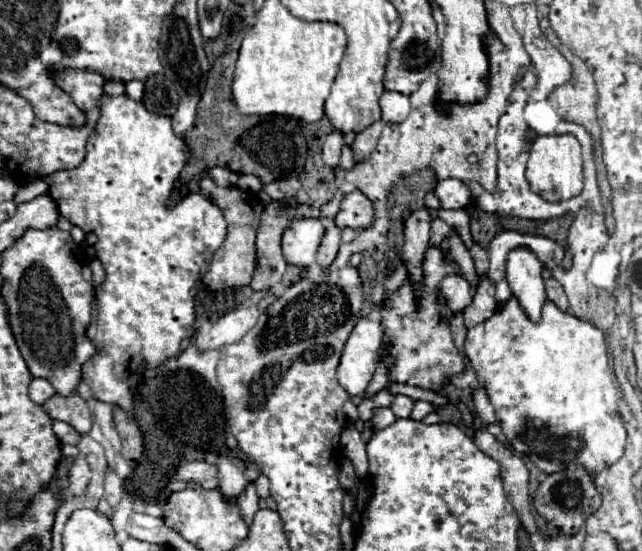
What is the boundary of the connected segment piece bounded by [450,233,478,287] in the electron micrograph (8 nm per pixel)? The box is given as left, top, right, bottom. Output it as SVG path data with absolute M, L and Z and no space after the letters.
M456 233L450 235L450 255L452 255L452 259L456 261L456 265L460 267L462 275L466 277L466 281L468 281L472 287L476 287L476 285L478 285L478 273L474 273L474 261L472 261L468 249L464 247L464 243L458 239Z

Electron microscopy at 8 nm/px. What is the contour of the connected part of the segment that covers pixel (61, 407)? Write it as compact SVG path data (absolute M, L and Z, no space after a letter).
M56 393L42 407L52 419L60 419L60 421L72 425L82 435L88 433L90 427L92 427L92 417L90 417L90 411L88 411L88 403L78 393L72 393L68 397L62 397L60 393Z

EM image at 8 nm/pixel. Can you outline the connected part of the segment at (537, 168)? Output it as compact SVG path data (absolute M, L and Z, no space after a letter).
M570 133L538 137L530 149L526 179L530 189L550 203L576 197L582 191L582 149L578 139Z

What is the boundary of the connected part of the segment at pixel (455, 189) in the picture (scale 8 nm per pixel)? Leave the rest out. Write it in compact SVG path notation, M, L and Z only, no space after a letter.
M460 179L438 181L434 193L438 195L442 209L464 209L470 201L470 189Z

